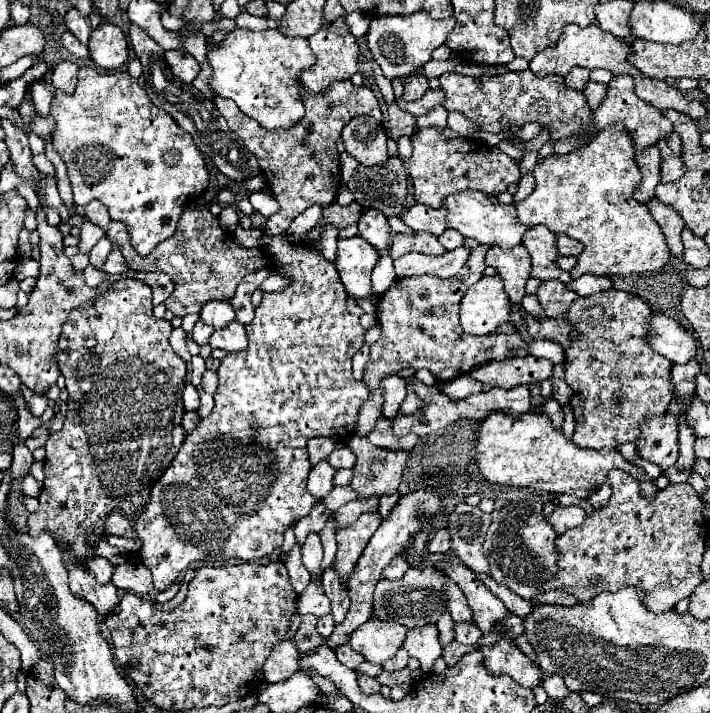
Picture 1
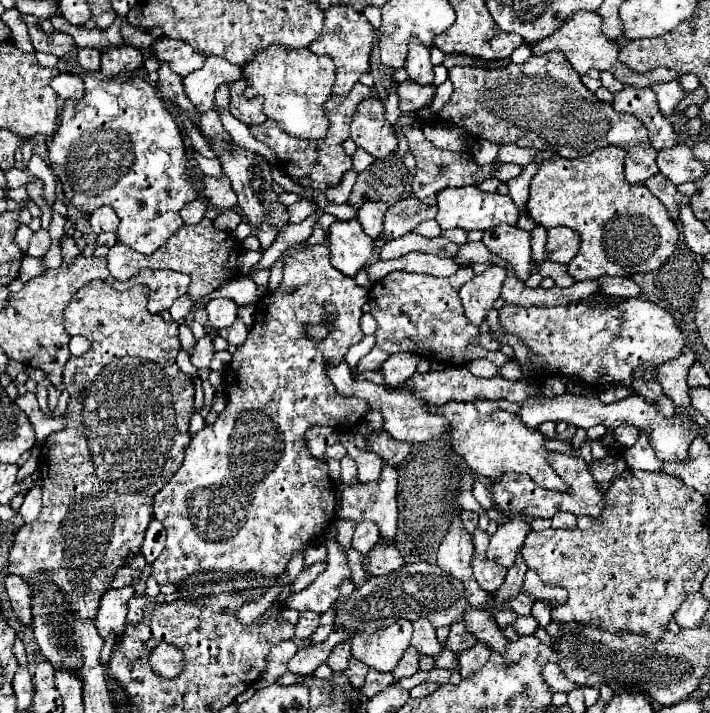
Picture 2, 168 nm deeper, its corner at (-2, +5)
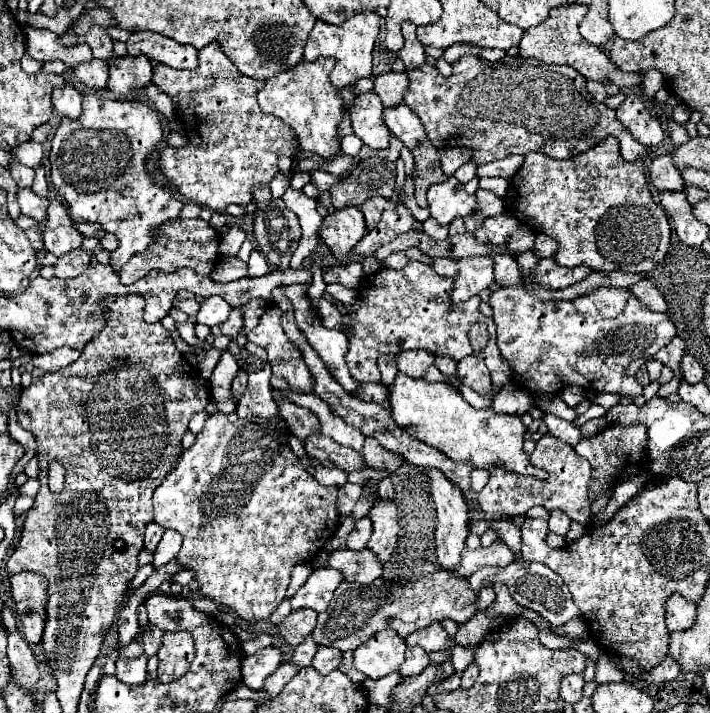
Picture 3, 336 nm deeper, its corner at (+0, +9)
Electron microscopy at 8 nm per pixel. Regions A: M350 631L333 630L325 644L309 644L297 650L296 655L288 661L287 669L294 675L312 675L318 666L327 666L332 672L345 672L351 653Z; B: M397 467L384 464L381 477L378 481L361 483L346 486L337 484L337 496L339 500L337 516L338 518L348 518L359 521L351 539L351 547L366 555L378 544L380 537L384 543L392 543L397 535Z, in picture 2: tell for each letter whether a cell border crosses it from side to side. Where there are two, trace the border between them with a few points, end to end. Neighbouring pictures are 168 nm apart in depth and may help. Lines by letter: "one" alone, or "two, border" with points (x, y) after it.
A: two, border (348, 640), (340, 642), (329, 653), (324, 664)
B: two, border (359, 522), (371, 520), (378, 527), (380, 536)

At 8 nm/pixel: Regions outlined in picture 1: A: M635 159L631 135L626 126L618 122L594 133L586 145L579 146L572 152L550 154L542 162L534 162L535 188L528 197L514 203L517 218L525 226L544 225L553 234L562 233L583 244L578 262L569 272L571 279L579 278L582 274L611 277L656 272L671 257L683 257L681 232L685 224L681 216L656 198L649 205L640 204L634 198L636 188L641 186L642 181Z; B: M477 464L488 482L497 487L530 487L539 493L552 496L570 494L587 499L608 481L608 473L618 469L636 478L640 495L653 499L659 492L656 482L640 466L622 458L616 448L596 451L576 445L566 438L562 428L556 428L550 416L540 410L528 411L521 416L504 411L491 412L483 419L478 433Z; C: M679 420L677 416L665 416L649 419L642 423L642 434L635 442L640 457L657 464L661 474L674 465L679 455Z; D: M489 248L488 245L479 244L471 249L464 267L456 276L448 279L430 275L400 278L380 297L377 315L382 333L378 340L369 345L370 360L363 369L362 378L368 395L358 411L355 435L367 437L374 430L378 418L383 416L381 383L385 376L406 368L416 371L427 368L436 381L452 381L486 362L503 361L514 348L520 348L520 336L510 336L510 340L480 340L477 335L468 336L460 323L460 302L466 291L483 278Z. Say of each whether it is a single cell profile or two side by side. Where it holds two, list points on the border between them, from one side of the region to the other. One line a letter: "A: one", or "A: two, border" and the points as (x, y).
A: two, border (648, 205), (648, 211), (663, 235), (671, 256)
B: one
C: one
D: one

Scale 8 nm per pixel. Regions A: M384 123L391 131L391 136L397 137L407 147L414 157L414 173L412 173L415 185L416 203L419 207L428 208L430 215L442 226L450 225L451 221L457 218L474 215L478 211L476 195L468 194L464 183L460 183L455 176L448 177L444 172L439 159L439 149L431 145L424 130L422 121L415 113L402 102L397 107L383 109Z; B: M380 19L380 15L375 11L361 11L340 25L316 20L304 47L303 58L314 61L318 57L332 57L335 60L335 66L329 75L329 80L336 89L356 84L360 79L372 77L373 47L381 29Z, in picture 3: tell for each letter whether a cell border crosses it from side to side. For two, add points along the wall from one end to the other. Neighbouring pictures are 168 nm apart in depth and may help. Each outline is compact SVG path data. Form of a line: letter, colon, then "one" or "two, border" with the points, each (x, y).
A: two, border (448, 178), (436, 182), (427, 190), (427, 207)
B: one

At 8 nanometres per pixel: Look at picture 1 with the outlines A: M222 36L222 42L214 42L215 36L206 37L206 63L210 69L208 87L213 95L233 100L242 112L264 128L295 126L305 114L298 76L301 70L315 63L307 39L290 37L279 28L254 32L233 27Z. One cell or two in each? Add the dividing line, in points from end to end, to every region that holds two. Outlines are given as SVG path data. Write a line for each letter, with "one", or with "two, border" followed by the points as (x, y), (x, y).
A: one

